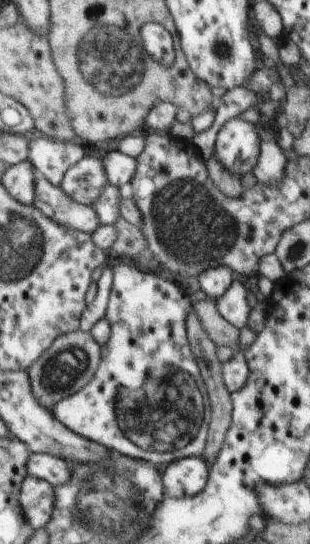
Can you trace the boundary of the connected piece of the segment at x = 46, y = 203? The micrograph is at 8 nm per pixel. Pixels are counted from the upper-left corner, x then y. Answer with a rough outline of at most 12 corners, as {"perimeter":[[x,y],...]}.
{"perimeter":[[36,174],[33,206],[69,230],[100,225],[91,205]]}

